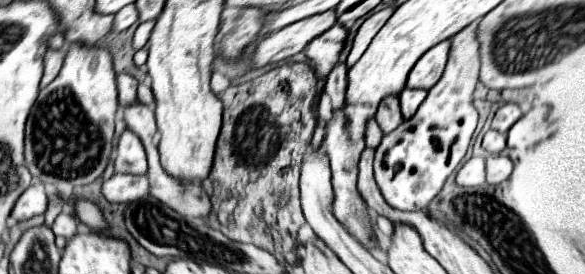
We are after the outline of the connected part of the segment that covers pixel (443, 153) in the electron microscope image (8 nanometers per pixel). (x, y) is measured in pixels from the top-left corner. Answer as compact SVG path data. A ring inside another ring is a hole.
M478 21L466 25L458 35L452 35L446 69L440 81L428 91L428 97L418 107L416 115L382 137L374 159L374 177L384 199L400 211L426 209L440 193L448 175L464 159L472 133L478 123L478 111L472 105L472 93L478 83Z

